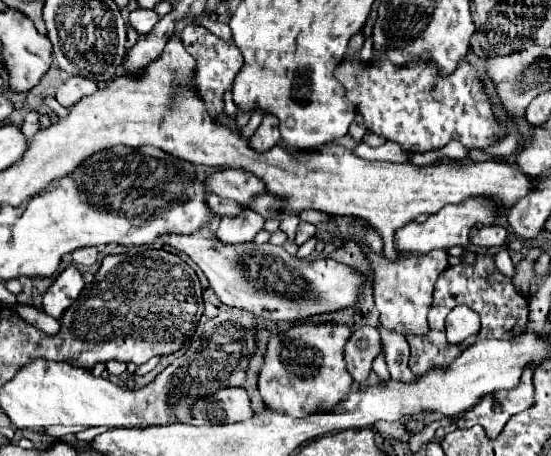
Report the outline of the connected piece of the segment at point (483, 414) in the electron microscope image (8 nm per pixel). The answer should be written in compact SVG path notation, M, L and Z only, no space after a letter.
M526 367L518 387L514 387L512 391L496 391L488 395L488 399L480 401L476 407L466 411L456 425L458 429L468 429L478 423L486 429L488 437L494 439L504 429L506 421L512 415L526 411L528 407L532 407L532 403L534 403L532 368Z

